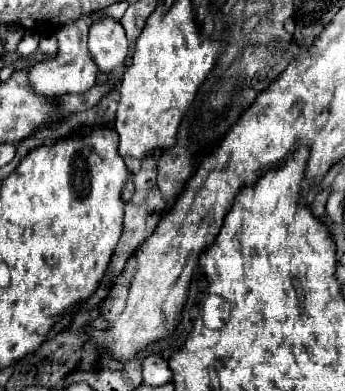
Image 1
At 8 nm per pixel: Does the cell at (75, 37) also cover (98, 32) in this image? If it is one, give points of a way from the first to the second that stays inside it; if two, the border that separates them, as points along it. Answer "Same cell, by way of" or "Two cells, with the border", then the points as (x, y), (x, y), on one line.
Two cells, with the border (94, 21), (94, 23), (89, 27), (88, 40), (86, 40), (86, 42), (89, 50), (89, 57), (93, 60), (93, 63), (98, 67), (98, 72)

